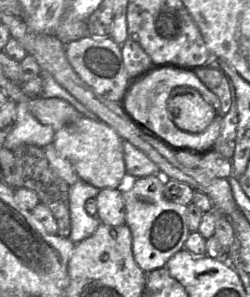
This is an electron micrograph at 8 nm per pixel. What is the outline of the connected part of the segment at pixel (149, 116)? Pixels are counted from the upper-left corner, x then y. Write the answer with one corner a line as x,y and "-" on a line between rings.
153,64
144,71
133,76
124,91
123,101
127,111
134,119
143,124
160,139
175,147
188,147
204,154
213,149
213,144
218,139
224,116
216,116
212,123
200,133
190,133
180,130
172,121
168,111
167,101
171,91
178,86
189,86
196,89
203,98
215,109
215,98
207,91
208,88
195,74
193,68
180,68
174,65
160,66

